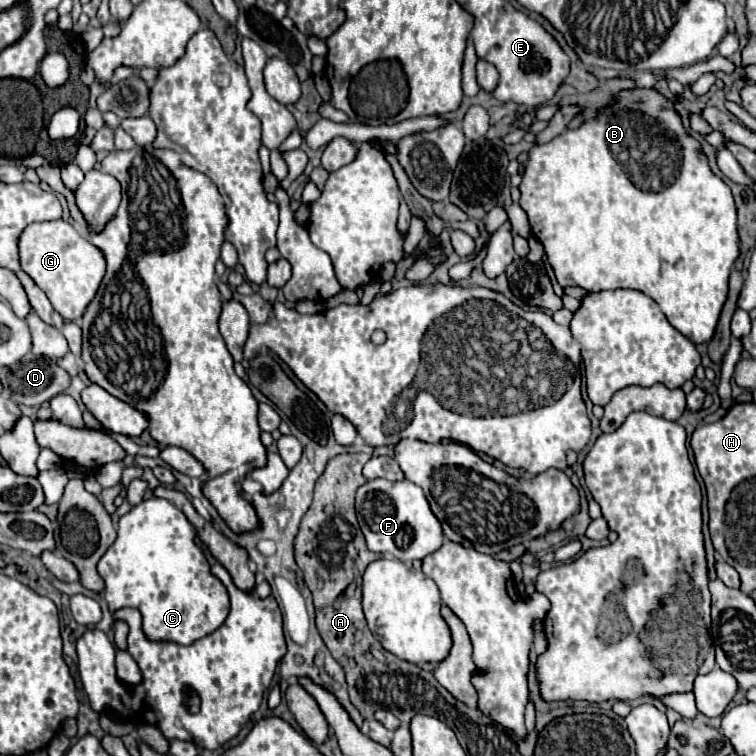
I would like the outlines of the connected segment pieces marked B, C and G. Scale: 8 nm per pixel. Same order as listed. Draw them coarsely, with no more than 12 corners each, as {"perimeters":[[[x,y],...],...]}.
{"perimeters":[[[657,89],[531,147],[561,287],[639,289],[707,343],[731,189]],[[167,499],[117,523],[109,609],[191,645],[229,615],[195,527]],[[63,219],[29,225],[21,269],[79,321],[103,253]]]}

